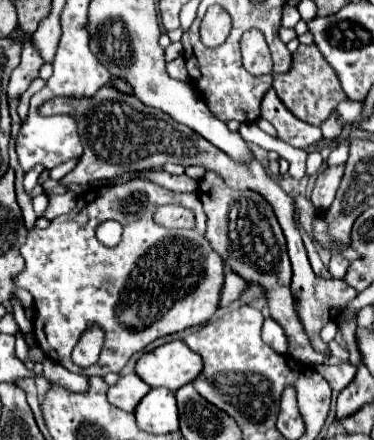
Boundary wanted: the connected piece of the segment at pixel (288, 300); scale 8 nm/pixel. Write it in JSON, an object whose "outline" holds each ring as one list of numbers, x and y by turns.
{"outline":[[206,171,204,177,198,181,198,197,208,217,206,239,212,243,212,247,218,251,226,265,234,267,234,271,238,271,246,281,260,283,266,289,270,315,282,325,288,337,288,355,306,365,318,365,328,361,326,355,318,355,310,347,304,327,294,311,294,299,290,293,292,269,286,251,286,239,270,203,266,203,266,199,256,191,230,189,214,171]]}

